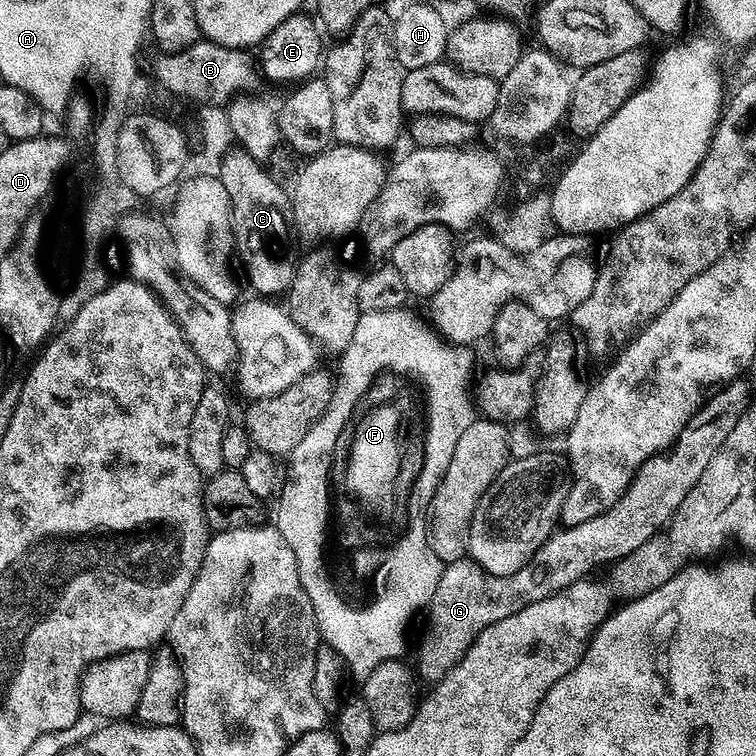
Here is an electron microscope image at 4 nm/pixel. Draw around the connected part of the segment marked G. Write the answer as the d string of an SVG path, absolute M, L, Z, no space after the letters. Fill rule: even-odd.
M471 558L444 565L442 574L438 576L438 586L434 589L434 598L430 602L432 625L425 630L424 637L420 640L421 677L424 675L428 680L440 682L456 667L456 663L468 653L484 631L502 622L502 614L506 612L506 608L484 600L478 592L478 586L482 582L482 569Z

